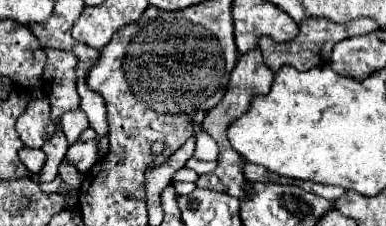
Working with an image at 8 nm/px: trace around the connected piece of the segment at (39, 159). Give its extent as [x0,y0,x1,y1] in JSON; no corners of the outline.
[19,149,47,173]

